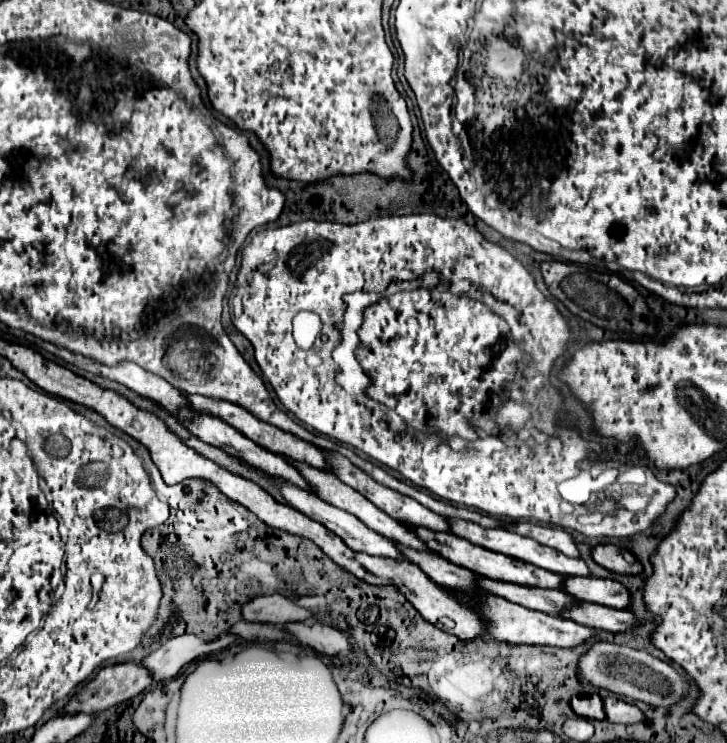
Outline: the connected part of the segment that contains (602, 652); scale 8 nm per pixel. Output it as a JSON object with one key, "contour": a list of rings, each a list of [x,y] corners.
{"contour":[[[595,641],[579,657],[577,673],[589,685],[597,689],[605,689],[605,691],[629,697],[633,701],[655,705],[655,707],[675,705],[685,695],[685,689],[687,689],[685,679],[679,677],[679,673],[665,661],[649,655],[647,651],[639,651],[625,645],[615,645],[615,643],[605,643],[605,641]]]}

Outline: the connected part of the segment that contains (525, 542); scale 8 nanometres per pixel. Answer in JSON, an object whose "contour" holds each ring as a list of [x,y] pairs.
{"contour":[[[445,517],[447,523],[449,523],[449,529],[453,535],[457,537],[463,537],[475,545],[481,545],[489,551],[495,551],[495,553],[503,553],[503,555],[509,555],[509,557],[515,557],[519,561],[527,561],[535,567],[541,567],[541,569],[547,569],[551,573],[559,573],[559,575],[589,575],[589,569],[587,565],[581,561],[581,559],[571,559],[551,547],[545,547],[545,545],[539,545],[535,539],[531,537],[523,537],[519,533],[513,533],[513,531],[507,531],[507,529],[485,529],[477,523],[471,523],[471,521],[465,521],[465,519],[455,519],[455,517]]]}

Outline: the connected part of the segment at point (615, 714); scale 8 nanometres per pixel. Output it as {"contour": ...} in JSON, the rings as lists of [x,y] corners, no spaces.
{"contour":[[[607,697],[607,699],[603,699],[603,703],[605,703],[607,719],[609,719],[611,723],[635,725],[635,723],[645,721],[643,711],[641,711],[637,705],[633,705],[633,703],[627,703],[627,701],[617,699],[617,697]]]}

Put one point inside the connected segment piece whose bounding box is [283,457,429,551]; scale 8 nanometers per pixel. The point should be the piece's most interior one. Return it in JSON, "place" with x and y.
{"place":[326,485]}

